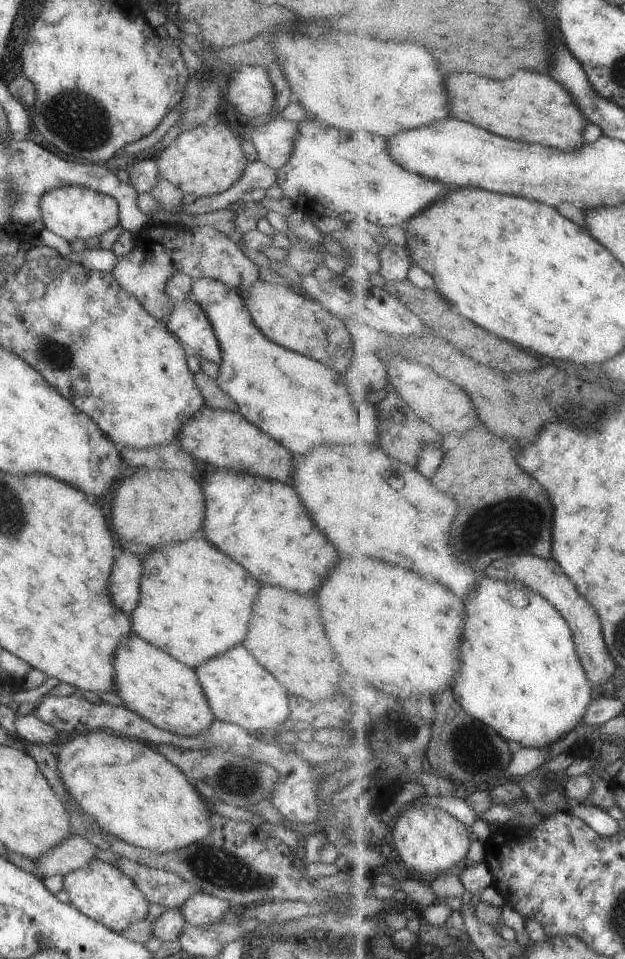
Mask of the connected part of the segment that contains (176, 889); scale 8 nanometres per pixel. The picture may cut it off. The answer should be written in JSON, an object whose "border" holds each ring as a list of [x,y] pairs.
{"border":[[[118,856],[115,866],[134,881],[149,903],[161,904],[167,910],[179,908],[190,895],[200,891],[176,873],[138,864],[126,857]]]}

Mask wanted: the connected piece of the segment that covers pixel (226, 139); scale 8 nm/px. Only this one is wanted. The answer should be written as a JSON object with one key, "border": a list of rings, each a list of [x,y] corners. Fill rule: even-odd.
{"border":[[[218,120],[212,124],[200,124],[193,129],[183,130],[172,146],[157,154],[159,176],[177,186],[183,193],[195,194],[197,198],[228,190],[241,177],[249,160],[242,151],[240,138],[227,125],[224,120]]]}

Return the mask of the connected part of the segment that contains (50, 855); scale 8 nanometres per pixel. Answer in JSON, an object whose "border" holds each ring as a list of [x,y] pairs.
{"border":[[[68,835],[59,842],[59,845],[53,846],[41,857],[32,860],[36,865],[34,874],[42,880],[55,874],[64,876],[86,866],[90,859],[94,858],[96,849],[94,843],[89,843],[85,838]]]}

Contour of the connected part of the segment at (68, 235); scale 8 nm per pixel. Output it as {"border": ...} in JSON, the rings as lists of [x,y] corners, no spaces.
{"border":[[[68,184],[45,192],[39,198],[39,210],[45,228],[58,234],[69,243],[76,239],[88,240],[93,236],[100,237],[120,222],[119,204],[113,196],[80,185]]]}

